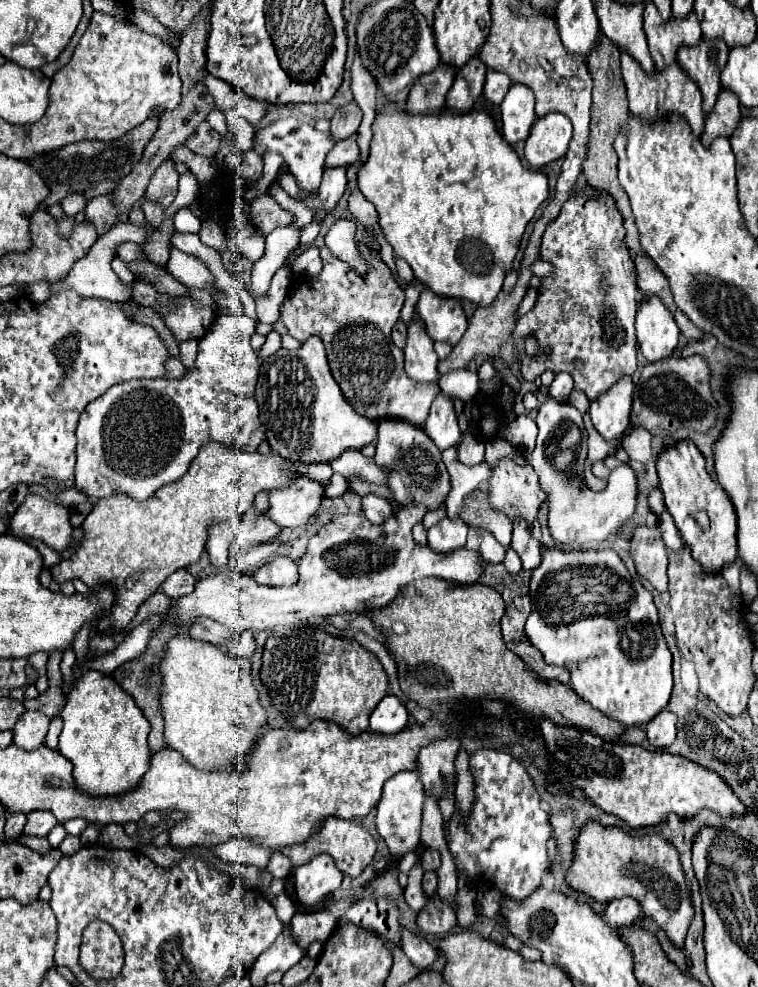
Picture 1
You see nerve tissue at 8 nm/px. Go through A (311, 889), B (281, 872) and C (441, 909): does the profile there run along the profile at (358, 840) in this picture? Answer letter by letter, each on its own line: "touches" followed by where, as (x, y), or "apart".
A: touches (328, 855)
B: touches (287, 857)
C: apart

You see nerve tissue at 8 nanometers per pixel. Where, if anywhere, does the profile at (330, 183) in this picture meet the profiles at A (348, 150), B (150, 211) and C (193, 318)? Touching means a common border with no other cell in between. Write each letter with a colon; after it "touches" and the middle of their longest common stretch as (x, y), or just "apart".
A: touches (335, 167)
B: apart
C: apart

